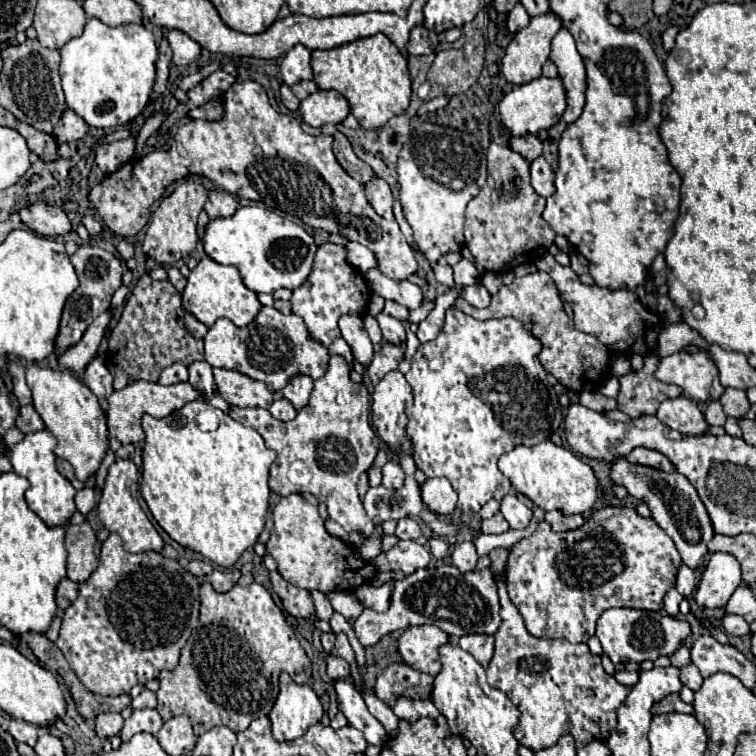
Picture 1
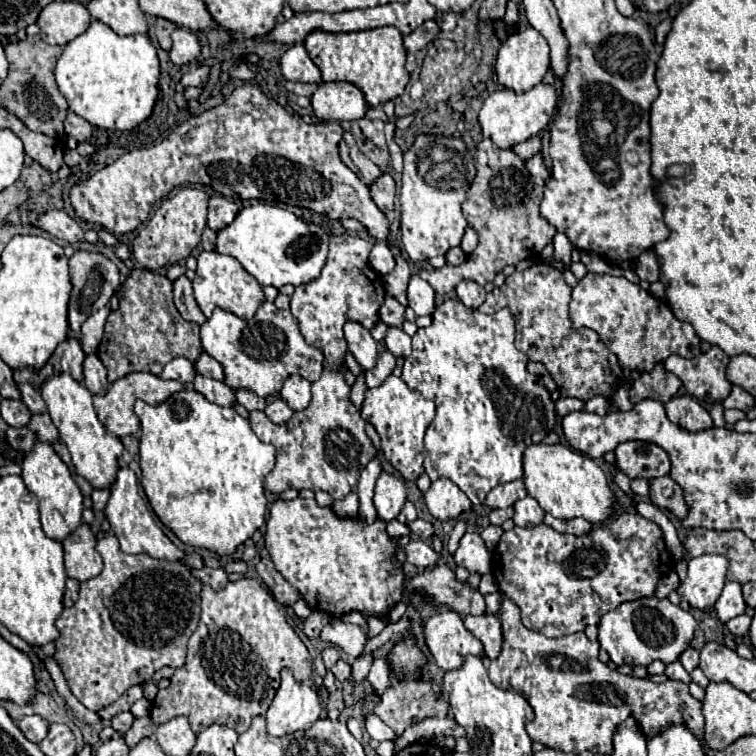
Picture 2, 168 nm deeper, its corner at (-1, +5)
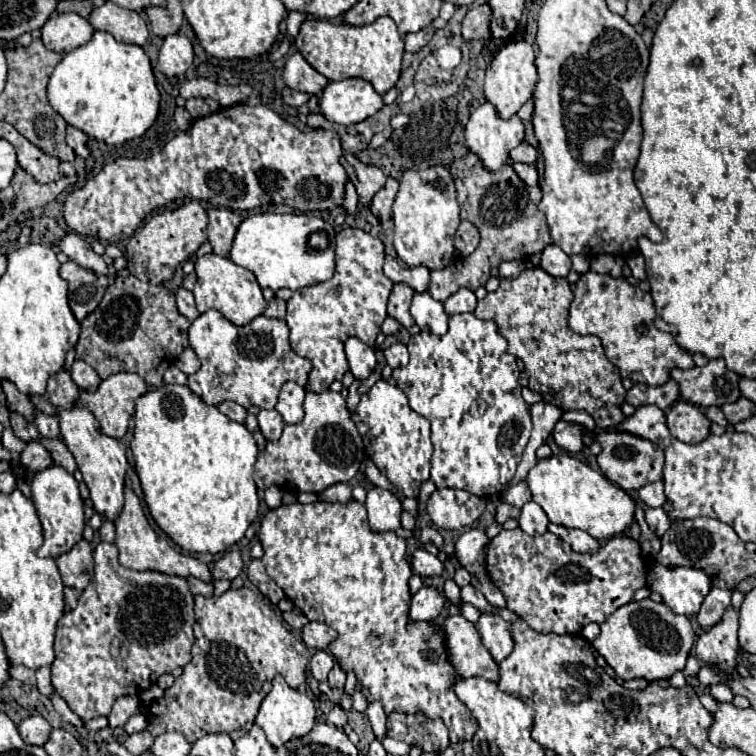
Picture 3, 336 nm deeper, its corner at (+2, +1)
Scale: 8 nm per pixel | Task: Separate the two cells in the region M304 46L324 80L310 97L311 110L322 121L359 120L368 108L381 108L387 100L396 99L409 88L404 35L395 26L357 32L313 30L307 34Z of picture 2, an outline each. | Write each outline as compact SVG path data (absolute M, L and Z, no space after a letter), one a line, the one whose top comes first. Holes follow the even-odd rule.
M380 26L372 30L357 32L313 30L307 34L304 46L315 66L321 71L324 82L346 81L355 84L363 91L368 106L373 109L381 108L387 100L396 99L409 88L410 73L405 69L407 51L404 45L404 35L401 35L395 26Z
M323 81L311 95L310 102L311 110L317 118L341 123L365 117L365 112L370 108L363 91L346 81Z

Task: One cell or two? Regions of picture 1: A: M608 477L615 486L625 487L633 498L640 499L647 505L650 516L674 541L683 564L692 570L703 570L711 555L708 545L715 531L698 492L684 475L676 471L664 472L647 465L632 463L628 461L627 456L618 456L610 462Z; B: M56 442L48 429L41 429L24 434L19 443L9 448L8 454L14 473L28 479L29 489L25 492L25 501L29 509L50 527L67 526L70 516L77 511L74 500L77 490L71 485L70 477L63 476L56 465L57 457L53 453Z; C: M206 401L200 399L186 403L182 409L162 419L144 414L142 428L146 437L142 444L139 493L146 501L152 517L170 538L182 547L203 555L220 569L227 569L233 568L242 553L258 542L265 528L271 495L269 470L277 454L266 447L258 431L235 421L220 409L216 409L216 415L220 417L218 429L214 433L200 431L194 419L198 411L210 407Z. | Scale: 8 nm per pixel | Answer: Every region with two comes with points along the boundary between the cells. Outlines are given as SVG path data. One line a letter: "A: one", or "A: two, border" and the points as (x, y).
A: one
B: one
C: one

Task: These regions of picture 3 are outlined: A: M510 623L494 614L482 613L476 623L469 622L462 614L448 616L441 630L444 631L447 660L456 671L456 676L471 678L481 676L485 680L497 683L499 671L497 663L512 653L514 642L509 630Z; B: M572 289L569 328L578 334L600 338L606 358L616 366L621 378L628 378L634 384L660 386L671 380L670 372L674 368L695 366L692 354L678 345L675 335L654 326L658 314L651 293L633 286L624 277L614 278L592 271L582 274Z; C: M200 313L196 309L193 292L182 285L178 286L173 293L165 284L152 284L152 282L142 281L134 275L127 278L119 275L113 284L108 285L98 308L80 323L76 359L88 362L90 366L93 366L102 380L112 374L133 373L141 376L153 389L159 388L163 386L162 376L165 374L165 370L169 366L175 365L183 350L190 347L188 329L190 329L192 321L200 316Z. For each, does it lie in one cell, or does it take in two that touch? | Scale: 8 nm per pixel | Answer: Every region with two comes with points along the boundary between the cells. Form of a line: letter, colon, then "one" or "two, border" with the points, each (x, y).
A: two, border (474, 624), (473, 626), (481, 644), (496, 663)
B: one
C: two, border (175, 293), (174, 301), (177, 309), (191, 322)

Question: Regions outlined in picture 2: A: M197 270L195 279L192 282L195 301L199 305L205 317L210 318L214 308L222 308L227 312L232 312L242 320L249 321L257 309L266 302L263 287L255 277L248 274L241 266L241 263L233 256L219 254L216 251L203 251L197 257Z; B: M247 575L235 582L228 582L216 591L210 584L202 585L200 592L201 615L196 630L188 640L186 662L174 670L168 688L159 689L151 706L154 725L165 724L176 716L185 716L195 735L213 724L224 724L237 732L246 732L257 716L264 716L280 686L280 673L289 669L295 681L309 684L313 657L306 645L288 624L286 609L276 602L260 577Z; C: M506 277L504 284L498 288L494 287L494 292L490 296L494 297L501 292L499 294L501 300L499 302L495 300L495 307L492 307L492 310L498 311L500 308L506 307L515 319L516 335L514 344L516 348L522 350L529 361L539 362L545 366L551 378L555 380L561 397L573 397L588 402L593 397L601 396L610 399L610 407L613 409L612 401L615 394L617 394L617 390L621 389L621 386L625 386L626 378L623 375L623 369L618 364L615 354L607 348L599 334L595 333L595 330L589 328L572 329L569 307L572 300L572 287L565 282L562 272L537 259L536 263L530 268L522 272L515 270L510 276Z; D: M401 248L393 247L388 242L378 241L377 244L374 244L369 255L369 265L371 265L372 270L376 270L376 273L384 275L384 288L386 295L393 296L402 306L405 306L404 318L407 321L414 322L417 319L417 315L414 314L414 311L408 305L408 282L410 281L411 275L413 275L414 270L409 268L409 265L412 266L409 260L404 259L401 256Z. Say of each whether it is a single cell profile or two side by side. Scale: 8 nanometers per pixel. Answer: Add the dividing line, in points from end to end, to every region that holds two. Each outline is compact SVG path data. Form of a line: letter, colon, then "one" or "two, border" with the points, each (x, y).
A: one
B: one
C: one
D: two, border (393, 247), (391, 250), (394, 255), (395, 264), (384, 275)

